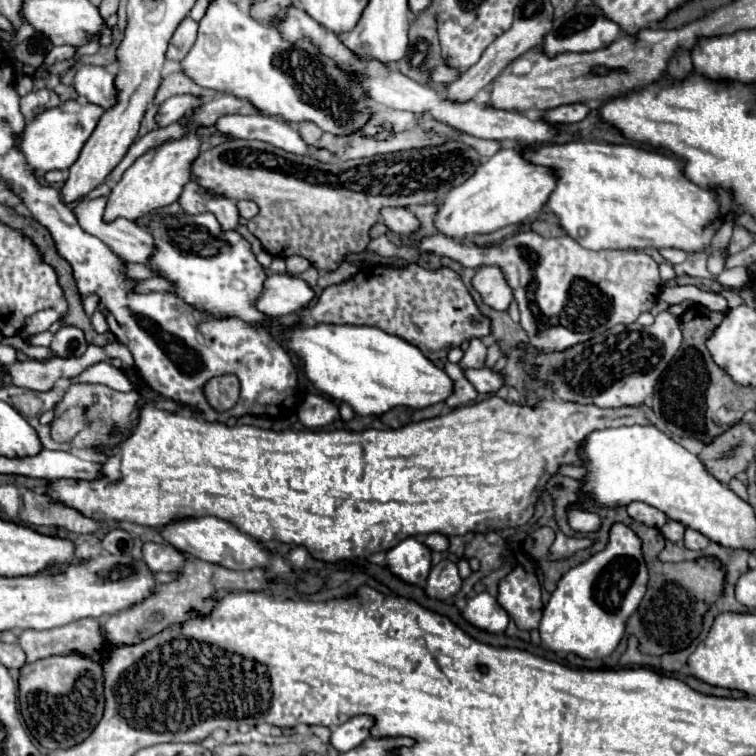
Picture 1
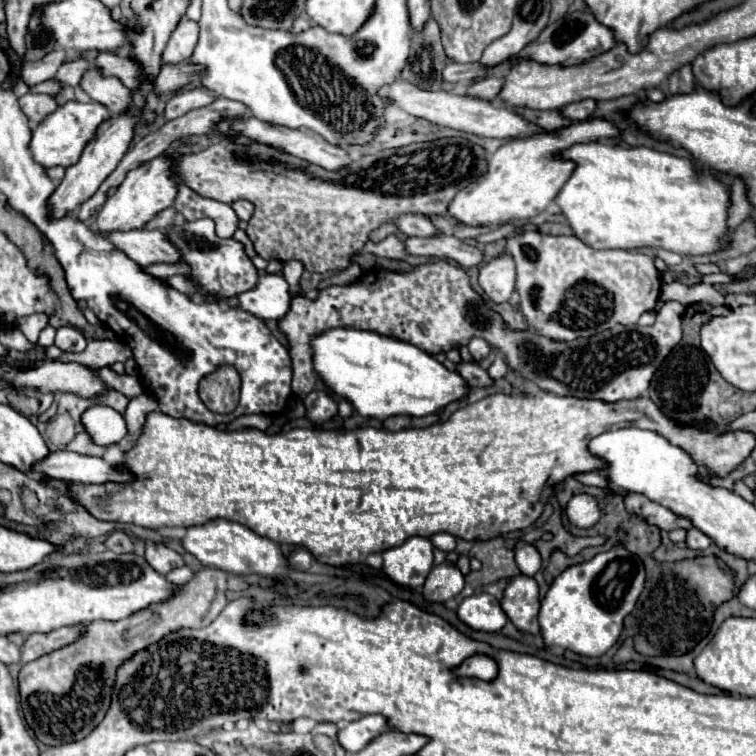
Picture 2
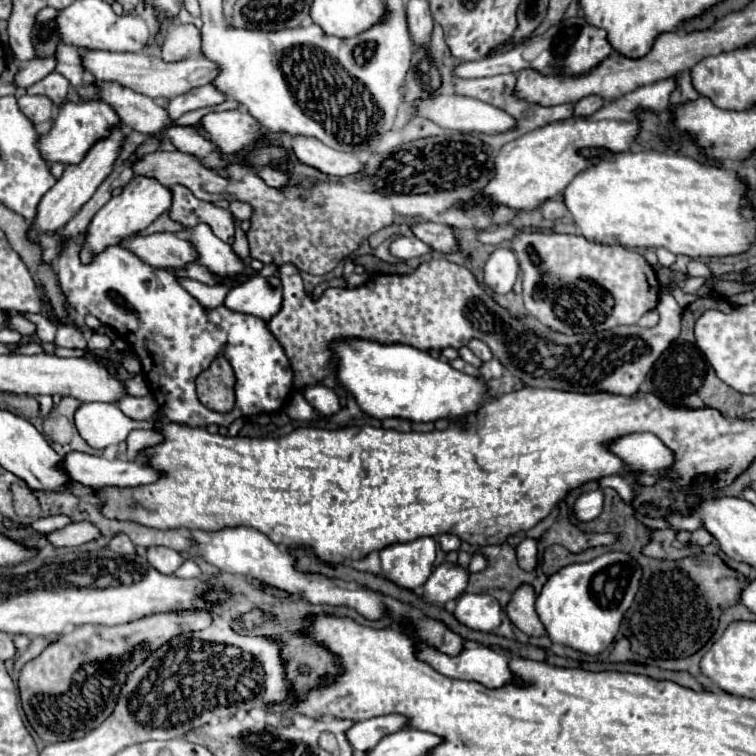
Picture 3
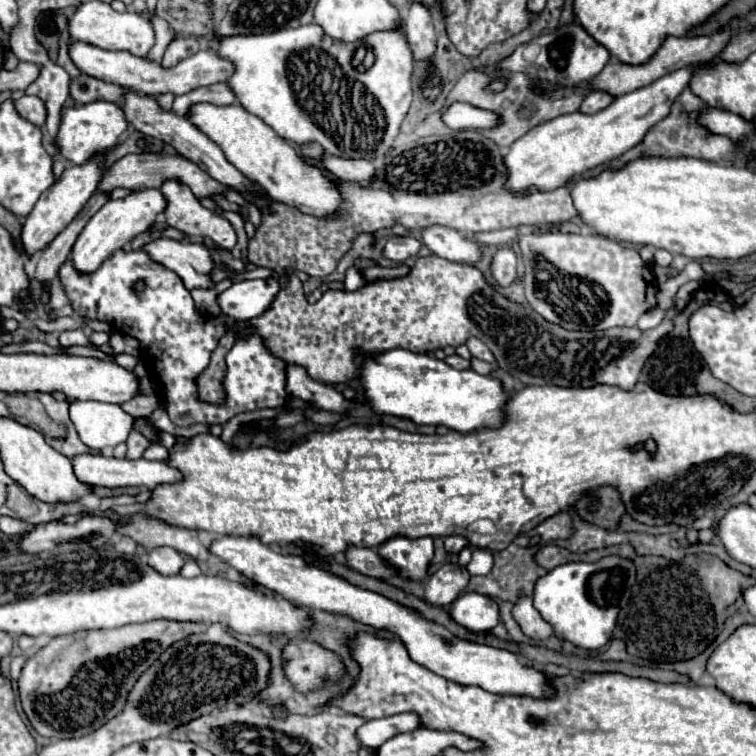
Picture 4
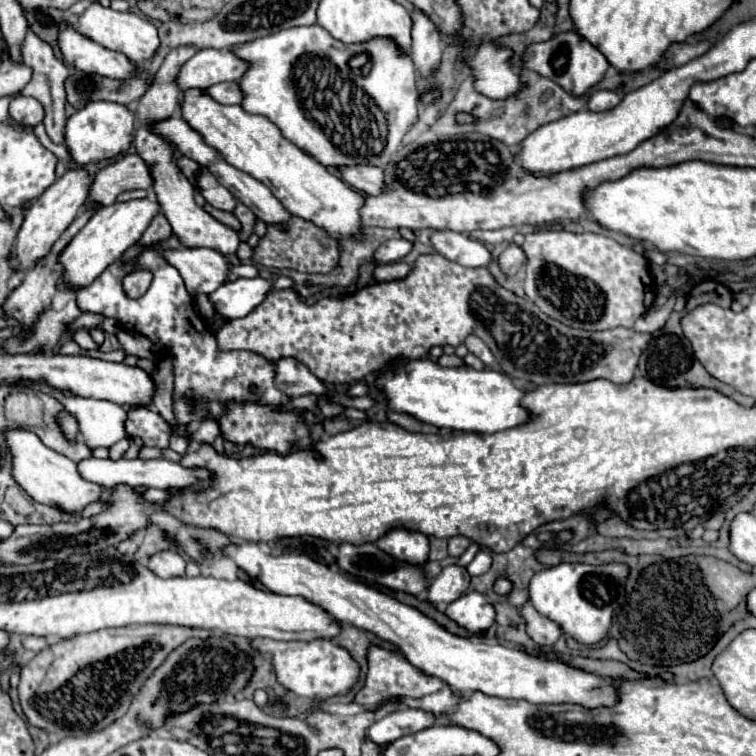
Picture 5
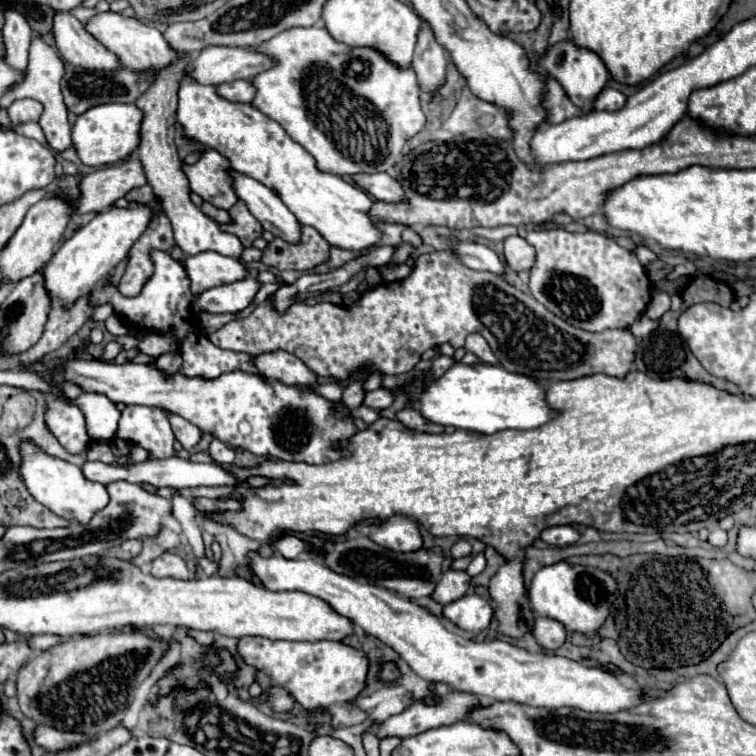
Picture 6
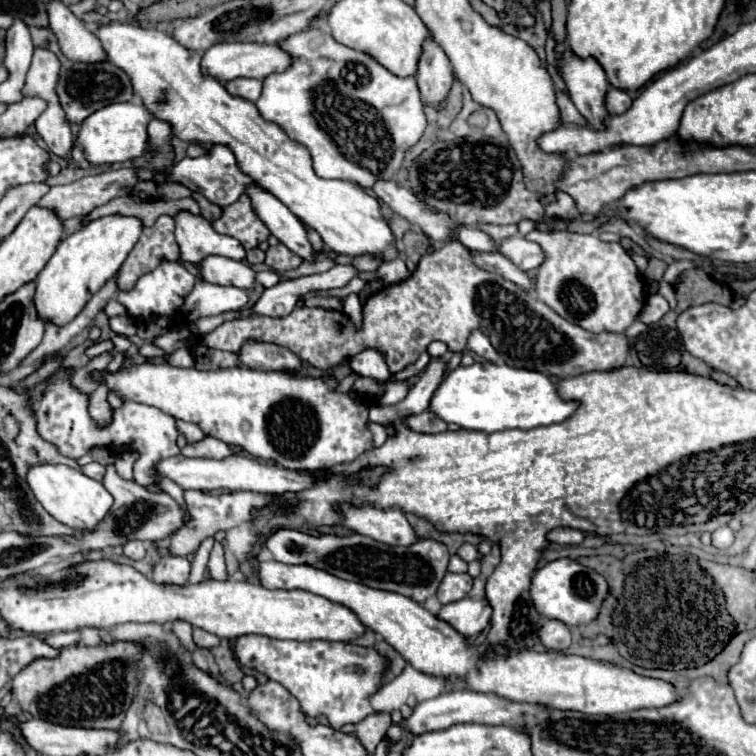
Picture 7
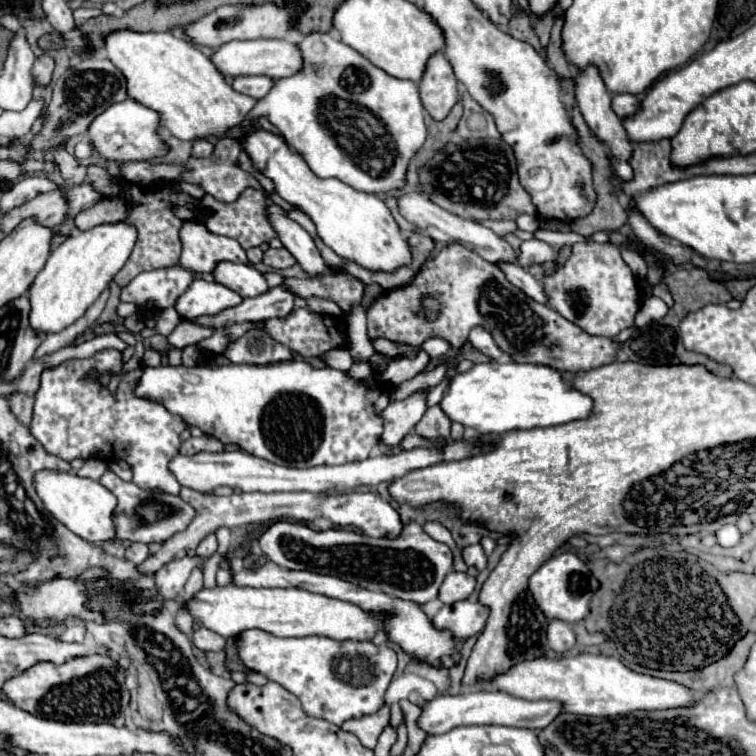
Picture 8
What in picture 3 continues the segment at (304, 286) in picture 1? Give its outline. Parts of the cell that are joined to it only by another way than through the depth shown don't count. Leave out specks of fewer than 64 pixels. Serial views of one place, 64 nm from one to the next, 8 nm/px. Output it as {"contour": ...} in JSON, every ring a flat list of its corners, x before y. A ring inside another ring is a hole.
{"contour":[[254,276,244,284,232,288,224,300,224,306,234,312,244,312,258,316,262,320,272,320,280,312,282,304,282,282,278,276]]}

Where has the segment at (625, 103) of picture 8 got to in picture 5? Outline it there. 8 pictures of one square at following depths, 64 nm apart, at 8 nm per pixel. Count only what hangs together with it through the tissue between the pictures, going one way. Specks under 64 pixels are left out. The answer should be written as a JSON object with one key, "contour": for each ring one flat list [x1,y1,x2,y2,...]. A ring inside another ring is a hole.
{"contour":[[598,90,598,92,594,92,590,96,590,100,588,100,586,106,592,112,602,112,602,110,614,108,618,102,620,102,620,96,616,92,612,92,612,90]]}

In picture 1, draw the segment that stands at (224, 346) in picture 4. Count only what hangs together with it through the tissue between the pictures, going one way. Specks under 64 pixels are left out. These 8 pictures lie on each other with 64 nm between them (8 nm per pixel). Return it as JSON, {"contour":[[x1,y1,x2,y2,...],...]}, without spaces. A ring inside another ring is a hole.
{"contour":[[218,376,206,384,206,398,216,410,230,410,240,394,236,376]]}

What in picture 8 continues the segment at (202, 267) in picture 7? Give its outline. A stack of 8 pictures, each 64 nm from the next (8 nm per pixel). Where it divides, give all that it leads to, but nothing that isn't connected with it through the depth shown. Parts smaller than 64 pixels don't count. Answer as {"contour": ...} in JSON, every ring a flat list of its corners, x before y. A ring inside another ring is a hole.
{"contour":[[220,262,212,270,212,276,218,284,236,290,240,296,258,296,268,292,268,284,264,276,252,268,252,264,234,264,234,262]]}

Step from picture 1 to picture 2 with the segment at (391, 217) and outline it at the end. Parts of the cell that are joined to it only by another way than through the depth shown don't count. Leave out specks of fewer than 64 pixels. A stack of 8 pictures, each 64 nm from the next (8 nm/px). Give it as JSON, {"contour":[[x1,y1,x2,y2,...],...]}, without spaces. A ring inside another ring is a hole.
{"contour":[[404,214,404,216,396,216,394,224,398,226,400,232,404,232,406,236,432,236,438,234,432,226,432,222,426,216,416,216,416,214]]}

